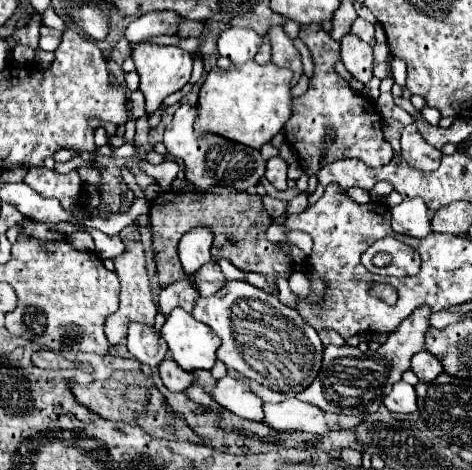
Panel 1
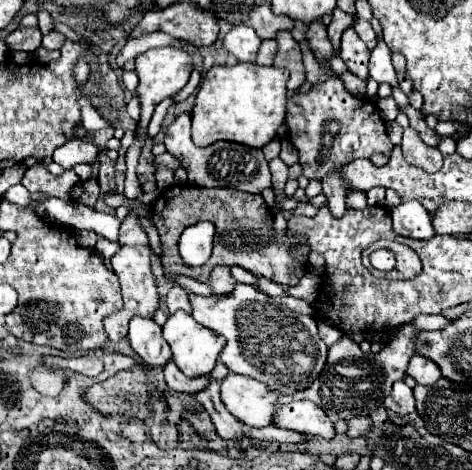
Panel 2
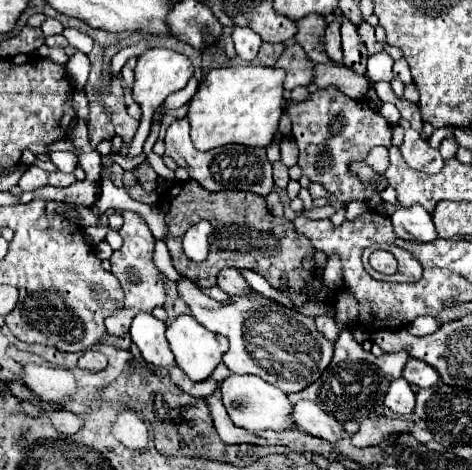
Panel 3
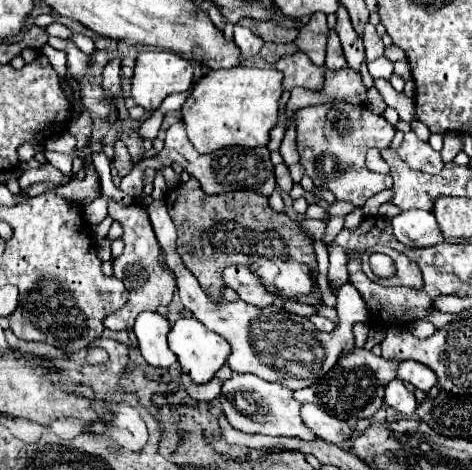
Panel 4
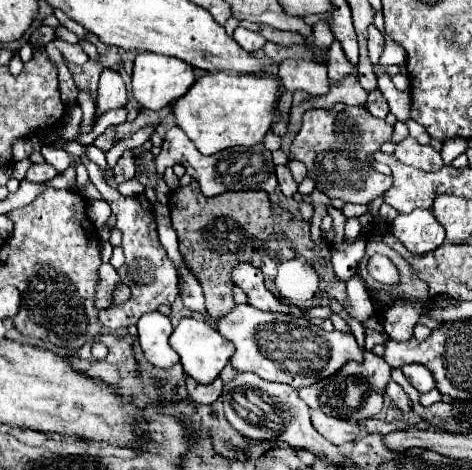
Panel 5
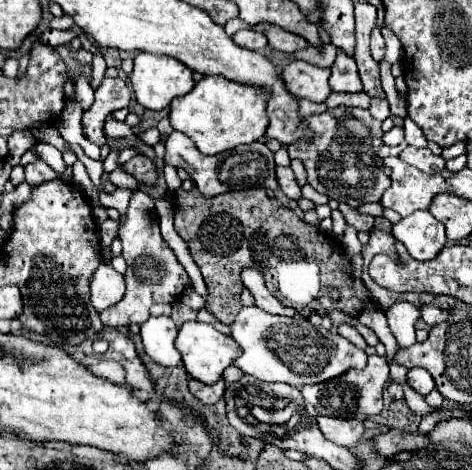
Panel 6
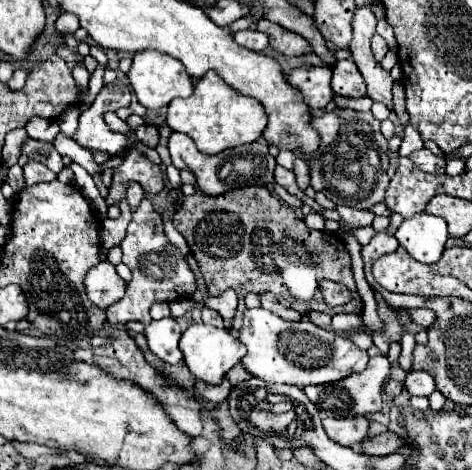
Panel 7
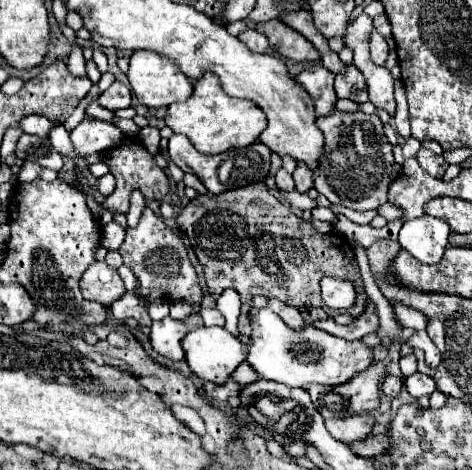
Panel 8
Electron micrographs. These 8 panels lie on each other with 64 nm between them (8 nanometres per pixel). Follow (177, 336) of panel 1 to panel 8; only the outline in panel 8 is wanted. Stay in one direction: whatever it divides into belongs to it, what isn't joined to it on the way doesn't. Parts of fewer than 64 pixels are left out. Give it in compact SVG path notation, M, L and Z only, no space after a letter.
M198 326L198 328L190 330L182 340L182 348L186 352L186 360L192 368L192 372L198 378L210 380L214 384L224 384L232 376L232 372L246 360L246 354L248 354L246 344L242 344L226 328L218 328L218 326L212 326L212 328Z

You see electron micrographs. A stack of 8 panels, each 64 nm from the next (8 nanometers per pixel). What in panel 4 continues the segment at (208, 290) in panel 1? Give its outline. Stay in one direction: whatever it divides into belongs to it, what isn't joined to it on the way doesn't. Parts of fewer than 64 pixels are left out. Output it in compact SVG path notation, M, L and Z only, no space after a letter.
M238 264L238 266L228 266L224 270L224 282L228 288L234 288L240 298L252 306L258 308L266 308L270 304L274 304L274 296L270 292L264 290L260 278L256 272L252 272L248 266Z

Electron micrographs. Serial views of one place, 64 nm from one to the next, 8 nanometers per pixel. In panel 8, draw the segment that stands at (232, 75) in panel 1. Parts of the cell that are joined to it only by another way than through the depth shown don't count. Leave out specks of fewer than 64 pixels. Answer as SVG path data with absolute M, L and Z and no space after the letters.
M212 72L202 74L188 100L170 104L164 120L176 134L188 136L188 140L202 154L220 154L230 148L248 146L256 142L260 132L266 128L264 112L250 100L228 96Z

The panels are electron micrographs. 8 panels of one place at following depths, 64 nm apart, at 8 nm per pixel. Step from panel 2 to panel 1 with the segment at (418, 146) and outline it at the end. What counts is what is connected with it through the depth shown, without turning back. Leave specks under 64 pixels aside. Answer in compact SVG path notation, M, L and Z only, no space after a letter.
M414 124L406 126L402 132L402 156L404 160L418 170L436 170L440 166L442 152L432 148L416 130Z

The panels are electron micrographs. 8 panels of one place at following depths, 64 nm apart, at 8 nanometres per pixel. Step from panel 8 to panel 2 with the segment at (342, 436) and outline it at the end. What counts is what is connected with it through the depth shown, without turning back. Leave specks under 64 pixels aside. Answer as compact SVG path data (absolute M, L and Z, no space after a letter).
M310 400L282 404L276 410L276 426L326 440L332 440L336 436L334 422L324 414L324 410L320 410Z

